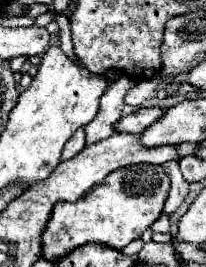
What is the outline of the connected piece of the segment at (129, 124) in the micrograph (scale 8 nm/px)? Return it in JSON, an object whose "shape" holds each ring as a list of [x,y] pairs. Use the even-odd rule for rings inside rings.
{"shape":[[[140,108],[134,114],[128,114],[128,116],[120,118],[120,122],[116,122],[114,130],[116,132],[140,134],[150,126],[150,122],[156,122],[156,118],[160,118],[160,114],[164,114],[162,108]]]}

